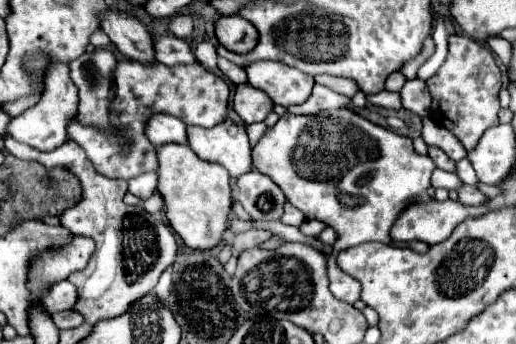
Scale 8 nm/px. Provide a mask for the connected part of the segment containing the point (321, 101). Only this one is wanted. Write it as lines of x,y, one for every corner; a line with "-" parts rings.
315,85
309,101
305,101
303,105
289,107
289,113
293,113
293,115
317,115
317,113
329,111
329,109
349,107
349,103
351,103
349,97
345,97
341,93
335,93
333,89
329,89
325,85

